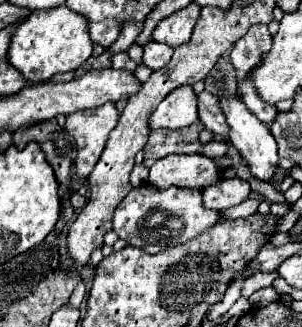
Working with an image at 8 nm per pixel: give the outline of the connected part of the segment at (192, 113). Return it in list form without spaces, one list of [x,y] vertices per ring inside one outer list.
[[[191,87],[173,89],[151,113],[149,129],[183,129],[199,119],[197,95]]]

